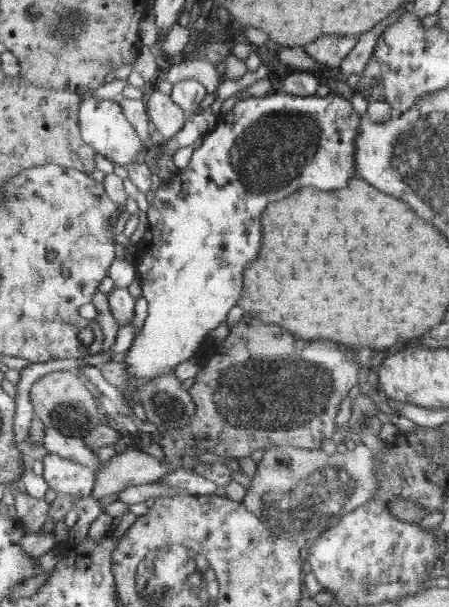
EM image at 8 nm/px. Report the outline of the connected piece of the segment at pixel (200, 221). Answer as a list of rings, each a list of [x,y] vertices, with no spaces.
[[[284,91],[274,94],[266,94],[262,97],[252,97],[242,99],[229,112],[223,112],[219,116],[216,129],[212,130],[204,139],[201,146],[193,151],[188,165],[178,173],[177,184],[169,188],[168,183],[164,182],[160,188],[156,190],[156,196],[152,200],[146,211],[148,223],[144,233],[144,237],[138,243],[138,278],[141,281],[143,297],[147,300],[148,311],[144,325],[138,334],[135,335],[131,347],[126,352],[125,363],[129,372],[126,394],[123,397],[131,409],[138,403],[138,393],[140,388],[152,384],[158,377],[174,372],[178,365],[186,363],[189,357],[194,357],[200,347],[202,341],[209,340],[210,331],[218,329],[222,323],[228,319],[228,312],[238,305],[238,301],[242,299],[244,293],[244,271],[258,259],[260,249],[262,249],[262,239],[264,239],[264,227],[262,227],[262,213],[268,209],[270,203],[274,201],[282,201],[288,195],[292,195],[294,191],[298,191],[300,187],[320,187],[320,189],[344,189],[350,185],[352,178],[357,177],[356,171],[356,135],[360,129],[359,112],[355,110],[349,101],[336,95],[328,97],[309,96],[299,97],[299,95],[290,95]]]

